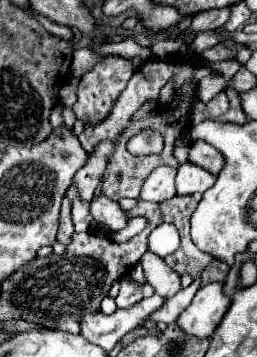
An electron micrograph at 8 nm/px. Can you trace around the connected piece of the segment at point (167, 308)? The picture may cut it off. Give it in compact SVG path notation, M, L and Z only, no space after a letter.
M197 275L187 289L181 289L177 295L167 299L165 305L159 311L155 311L155 315L151 315L151 321L155 321L155 323L159 323L159 321L175 323L177 317L181 315L181 311L191 303L191 299L193 299L193 295L197 293L199 287L201 287L201 275Z

